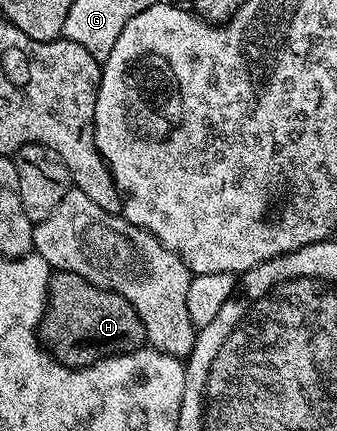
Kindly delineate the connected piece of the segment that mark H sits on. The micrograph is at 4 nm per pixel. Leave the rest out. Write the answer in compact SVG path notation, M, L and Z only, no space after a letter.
M57 271L48 283L48 307L40 319L38 335L44 347L69 368L84 368L107 356L137 352L148 339L138 310L122 294L94 286L73 272Z

